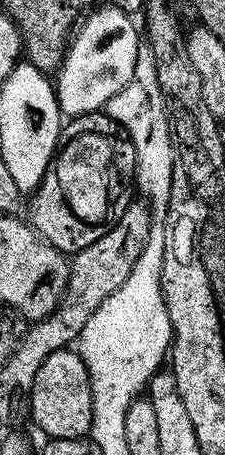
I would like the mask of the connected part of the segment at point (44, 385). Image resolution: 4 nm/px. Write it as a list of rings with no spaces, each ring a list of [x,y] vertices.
[[[74,348],[53,351],[53,355],[45,359],[41,371],[37,371],[30,398],[30,420],[35,421],[36,427],[47,433],[48,438],[77,439],[90,434],[90,424],[93,422],[91,376],[82,356]]]

